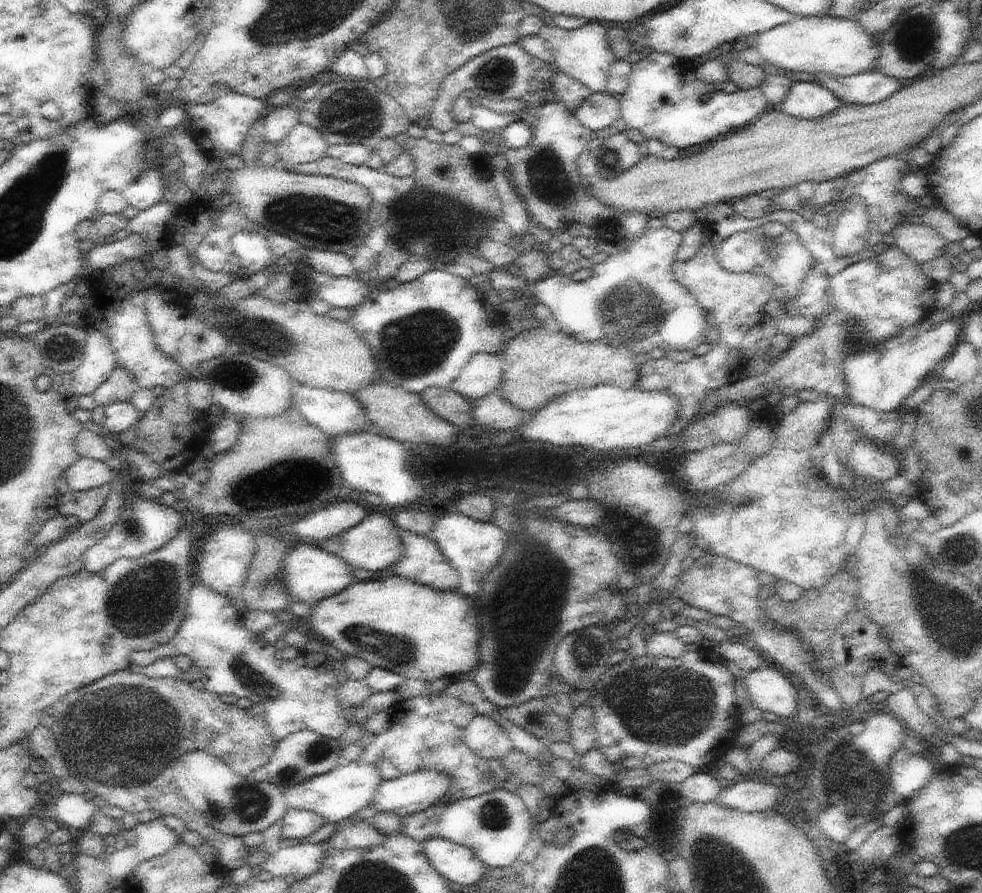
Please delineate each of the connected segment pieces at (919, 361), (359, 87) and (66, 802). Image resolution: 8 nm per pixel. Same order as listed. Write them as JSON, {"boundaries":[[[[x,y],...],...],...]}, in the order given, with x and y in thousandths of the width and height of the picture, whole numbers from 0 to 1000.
{"boundaries":[[[[941,355],[937,361],[890,386],[885,393],[868,395],[857,404],[857,417],[870,451],[893,460],[912,460],[925,443],[943,429],[946,420],[953,418],[980,381],[981,366],[966,357],[954,364]]],[[[344,87],[328,96],[326,105],[307,122],[307,137],[326,146],[335,162],[367,160],[383,167],[391,156],[401,156],[420,141],[412,123],[393,101],[388,102],[380,88]]],[[[79,888],[56,889],[54,898],[58,912],[57,918],[68,927],[73,925],[73,927],[90,928],[94,913],[102,907],[96,896],[90,897],[86,890]]]]}

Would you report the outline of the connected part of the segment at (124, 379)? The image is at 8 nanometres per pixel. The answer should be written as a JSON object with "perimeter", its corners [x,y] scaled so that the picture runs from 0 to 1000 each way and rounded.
{"perimeter":[[[118,411],[112,423],[96,438],[95,443],[99,455],[108,457],[114,451],[132,449],[141,434],[137,423],[129,414]]]}

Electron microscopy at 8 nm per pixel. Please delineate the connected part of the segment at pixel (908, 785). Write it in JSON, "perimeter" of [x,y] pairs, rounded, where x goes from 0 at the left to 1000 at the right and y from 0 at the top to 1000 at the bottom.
{"perimeter":[[[923,837],[915,838],[906,852],[906,876],[909,886],[919,899],[939,882],[951,867],[951,853],[927,842]]]}

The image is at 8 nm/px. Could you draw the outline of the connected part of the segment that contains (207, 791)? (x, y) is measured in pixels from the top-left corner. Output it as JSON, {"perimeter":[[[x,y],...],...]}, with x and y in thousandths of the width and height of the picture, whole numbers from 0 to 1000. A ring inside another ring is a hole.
{"perimeter":[[[212,841],[187,843],[175,867],[185,889],[209,914],[210,923],[232,936],[273,929],[293,907],[287,886],[273,873],[260,876],[240,867],[226,850]]]}

